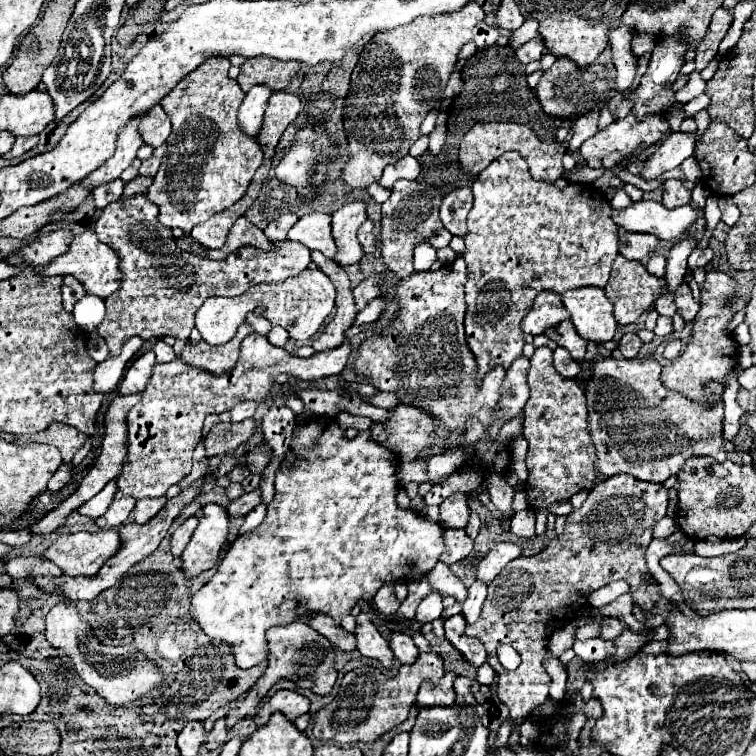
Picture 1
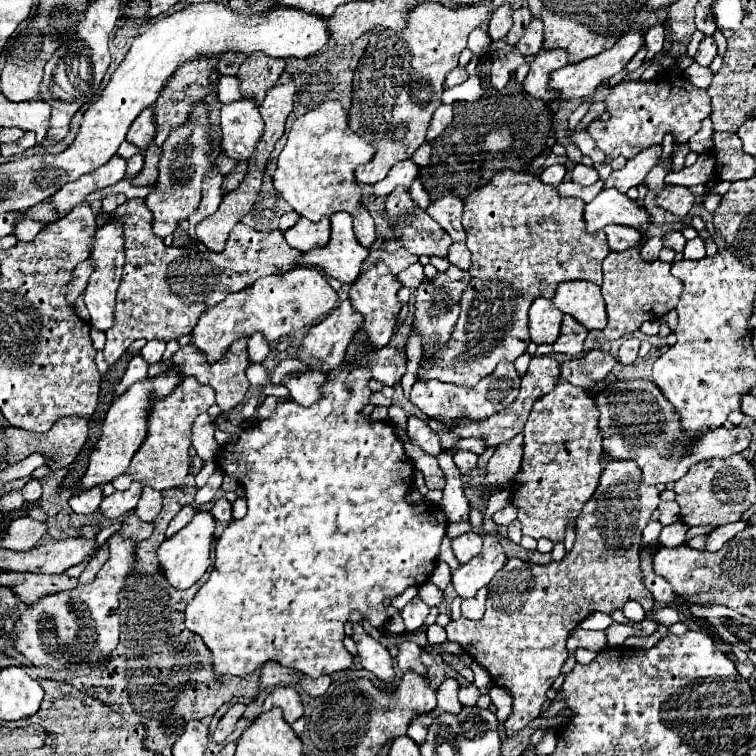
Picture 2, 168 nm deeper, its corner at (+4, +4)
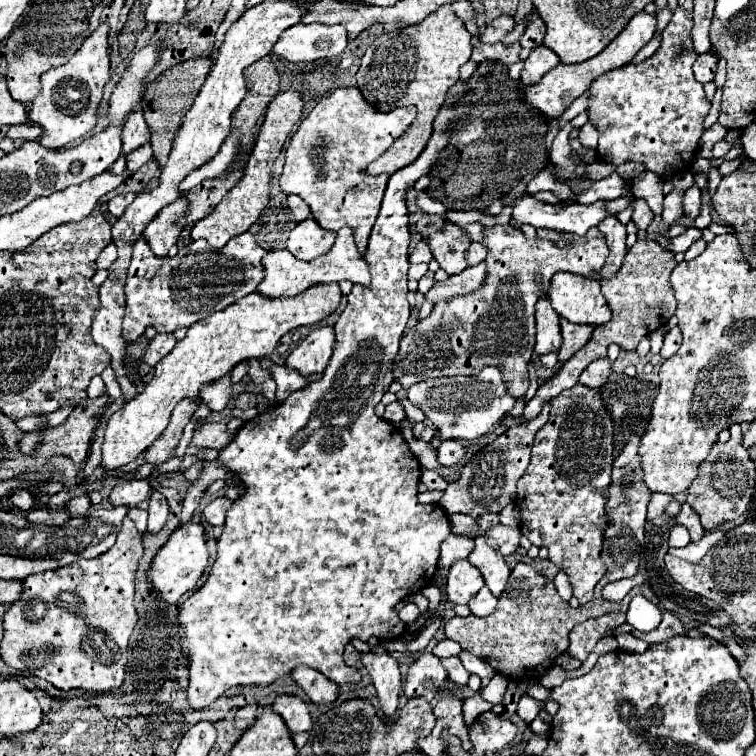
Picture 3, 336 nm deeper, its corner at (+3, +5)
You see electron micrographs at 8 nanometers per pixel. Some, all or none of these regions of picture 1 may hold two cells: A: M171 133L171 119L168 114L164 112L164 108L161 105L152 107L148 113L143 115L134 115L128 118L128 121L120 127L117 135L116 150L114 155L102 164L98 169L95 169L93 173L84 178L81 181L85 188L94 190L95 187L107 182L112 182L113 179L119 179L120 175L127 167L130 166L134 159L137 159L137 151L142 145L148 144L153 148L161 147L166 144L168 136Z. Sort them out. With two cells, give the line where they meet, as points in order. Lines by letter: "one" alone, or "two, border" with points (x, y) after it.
A: two, border (144, 114), (139, 121), (138, 130), (141, 139), (145, 143)

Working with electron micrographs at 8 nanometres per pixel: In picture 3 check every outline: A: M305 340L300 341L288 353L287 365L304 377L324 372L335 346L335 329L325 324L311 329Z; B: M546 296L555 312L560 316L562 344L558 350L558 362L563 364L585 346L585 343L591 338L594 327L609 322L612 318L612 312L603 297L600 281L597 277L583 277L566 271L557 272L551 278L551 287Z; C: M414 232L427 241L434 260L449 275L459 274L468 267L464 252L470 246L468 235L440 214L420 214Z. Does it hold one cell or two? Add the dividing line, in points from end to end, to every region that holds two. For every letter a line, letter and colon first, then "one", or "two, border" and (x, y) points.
A: one
B: two, border (560, 317), (566, 317), (574, 322), (587, 323), (593, 327)
C: one

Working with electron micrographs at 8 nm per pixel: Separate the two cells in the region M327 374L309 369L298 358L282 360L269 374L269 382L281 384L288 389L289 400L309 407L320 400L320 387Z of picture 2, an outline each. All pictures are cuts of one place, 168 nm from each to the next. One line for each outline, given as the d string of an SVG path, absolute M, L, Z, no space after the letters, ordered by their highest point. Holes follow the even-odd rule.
M289 358L282 360L281 363L276 365L275 369L269 374L269 382L272 384L280 384L283 377L288 375L293 375L293 373L299 373L304 371L309 371L310 369L305 367L302 362L299 362L298 358Z
M310 369L283 377L280 384L288 389L289 400L309 407L320 400L320 387L324 384L326 376L325 372Z

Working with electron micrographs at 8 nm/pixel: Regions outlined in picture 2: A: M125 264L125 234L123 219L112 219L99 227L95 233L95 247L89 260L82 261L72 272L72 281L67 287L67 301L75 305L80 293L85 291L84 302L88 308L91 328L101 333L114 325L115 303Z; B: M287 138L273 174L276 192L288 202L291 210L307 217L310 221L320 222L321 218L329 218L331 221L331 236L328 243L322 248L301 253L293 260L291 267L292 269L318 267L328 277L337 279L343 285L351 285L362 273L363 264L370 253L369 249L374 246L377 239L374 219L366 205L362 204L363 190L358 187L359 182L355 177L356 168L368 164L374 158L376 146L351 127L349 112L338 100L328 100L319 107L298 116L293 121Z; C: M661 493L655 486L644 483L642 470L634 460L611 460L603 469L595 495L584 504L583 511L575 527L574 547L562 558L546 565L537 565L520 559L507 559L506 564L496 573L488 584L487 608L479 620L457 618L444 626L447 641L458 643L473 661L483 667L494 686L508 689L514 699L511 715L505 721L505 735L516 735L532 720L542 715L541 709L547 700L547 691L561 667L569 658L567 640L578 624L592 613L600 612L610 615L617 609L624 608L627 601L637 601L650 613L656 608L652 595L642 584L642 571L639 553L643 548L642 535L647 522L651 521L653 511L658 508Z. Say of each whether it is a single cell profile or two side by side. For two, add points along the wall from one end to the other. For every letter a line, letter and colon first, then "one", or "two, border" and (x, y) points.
A: two, border (90, 258), (94, 267), (85, 290)
B: two, border (329, 218), (338, 211), (346, 211), (351, 217), (353, 235), (368, 249)
C: one

